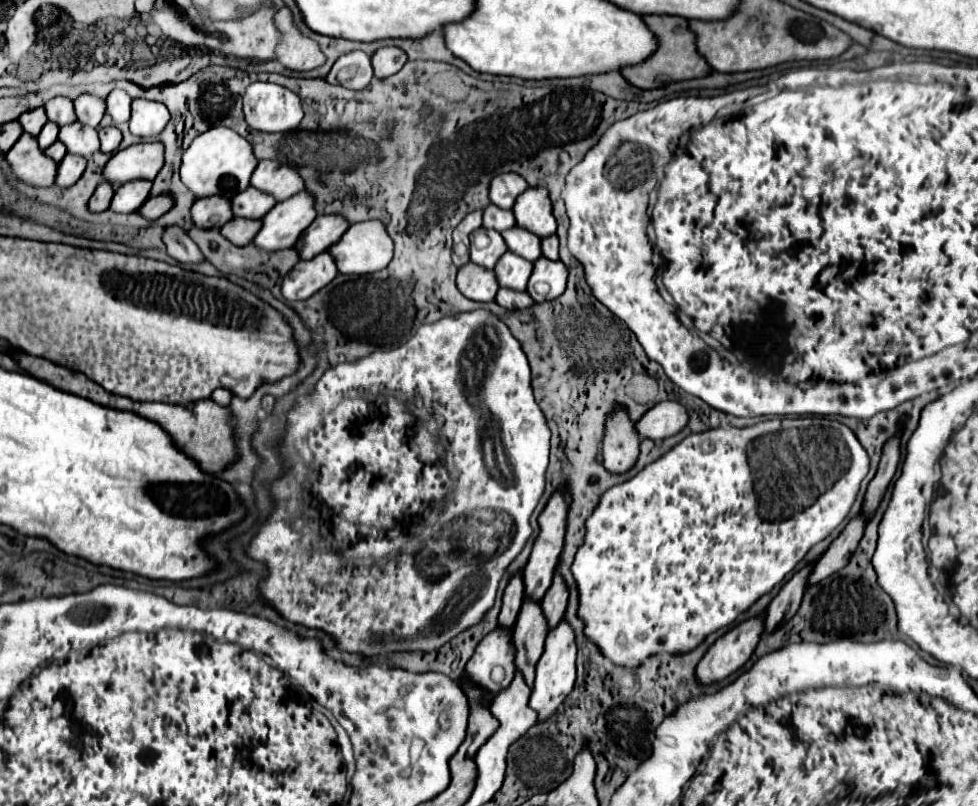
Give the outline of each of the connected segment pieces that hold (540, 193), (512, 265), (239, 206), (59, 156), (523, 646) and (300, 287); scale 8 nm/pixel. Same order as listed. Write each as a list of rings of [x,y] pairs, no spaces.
[[[527,188],[513,206],[517,226],[533,232],[539,238],[553,236],[557,230],[555,216],[551,212],[551,200],[545,188]]]
[[[505,252],[501,256],[501,260],[497,262],[497,266],[495,266],[495,276],[497,276],[497,282],[499,282],[501,288],[525,292],[531,270],[533,270],[531,262],[521,260],[513,252]]]
[[[247,188],[245,192],[237,194],[231,200],[231,210],[235,218],[251,218],[259,220],[267,214],[269,208],[273,208],[277,202],[271,196],[265,196],[265,192],[257,192],[257,188]]]
[[[57,142],[57,144],[51,144],[47,150],[45,150],[45,156],[49,156],[53,162],[61,162],[63,160],[63,156],[67,154],[67,150],[65,150],[65,146],[61,144],[61,142]]]
[[[523,602],[523,608],[513,626],[513,646],[515,646],[515,668],[523,674],[529,688],[535,680],[535,664],[543,654],[543,642],[549,628],[545,628],[545,618],[541,616],[539,604]]]
[[[329,252],[317,254],[313,260],[299,260],[295,268],[283,278],[281,294],[285,300],[307,300],[317,290],[327,286],[337,276],[337,268]]]

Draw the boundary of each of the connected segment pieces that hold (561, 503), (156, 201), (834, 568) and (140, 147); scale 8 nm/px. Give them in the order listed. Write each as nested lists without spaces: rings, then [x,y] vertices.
[[[555,492],[549,500],[549,504],[545,506],[545,510],[539,516],[539,526],[541,526],[541,534],[535,540],[531,558],[523,570],[523,584],[525,584],[525,598],[533,600],[533,602],[541,602],[545,592],[549,590],[553,576],[555,576],[555,566],[557,566],[557,556],[561,554],[561,544],[563,544],[563,534],[565,534],[565,508],[569,506],[569,496],[565,496],[565,492]]]
[[[161,194],[157,198],[149,198],[141,208],[139,208],[139,214],[145,218],[145,220],[157,220],[159,216],[163,216],[165,210],[171,208],[171,198]]]
[[[861,514],[857,518],[853,518],[845,526],[845,530],[829,546],[829,550],[815,562],[815,566],[813,566],[813,570],[811,570],[811,574],[807,578],[807,586],[815,586],[815,584],[823,582],[833,572],[839,572],[841,568],[845,568],[849,564],[849,558],[857,550],[865,526],[867,526],[867,522],[865,522],[865,518]]]
[[[159,142],[133,144],[111,156],[103,168],[103,176],[113,186],[121,186],[131,180],[153,180],[161,166],[163,148]]]

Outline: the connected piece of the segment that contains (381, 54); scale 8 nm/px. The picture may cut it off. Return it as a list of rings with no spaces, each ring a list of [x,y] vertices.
[[[383,46],[371,56],[371,62],[375,78],[387,78],[403,68],[403,64],[407,62],[407,54],[397,46]]]

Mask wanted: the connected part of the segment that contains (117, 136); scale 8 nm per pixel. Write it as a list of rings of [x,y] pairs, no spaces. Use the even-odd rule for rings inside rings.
[[[109,126],[109,128],[101,128],[99,130],[99,140],[101,140],[101,152],[105,154],[111,154],[119,148],[121,144],[121,132],[115,128],[115,126]]]

